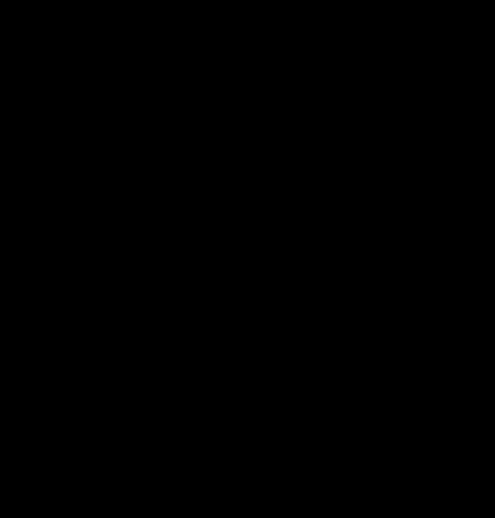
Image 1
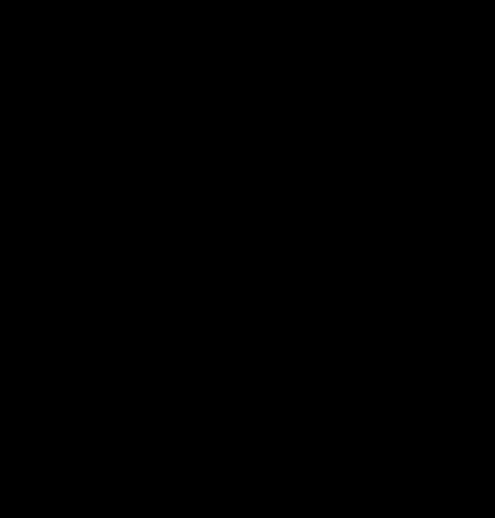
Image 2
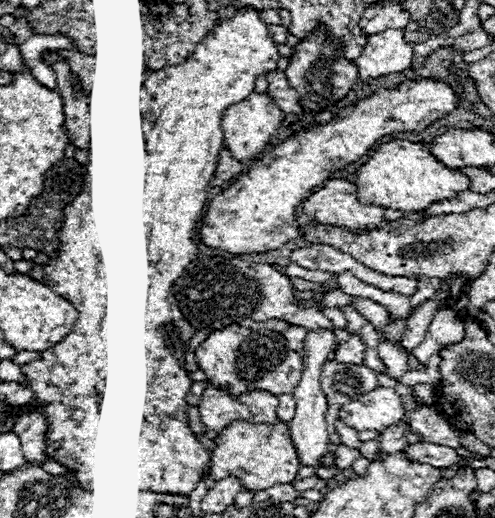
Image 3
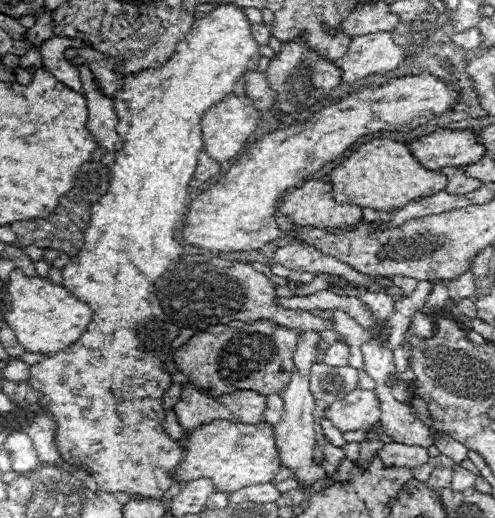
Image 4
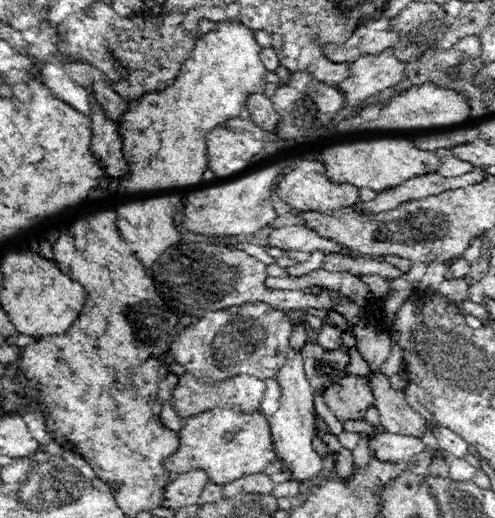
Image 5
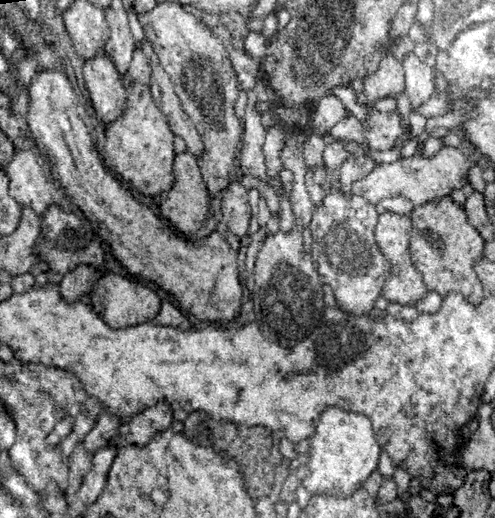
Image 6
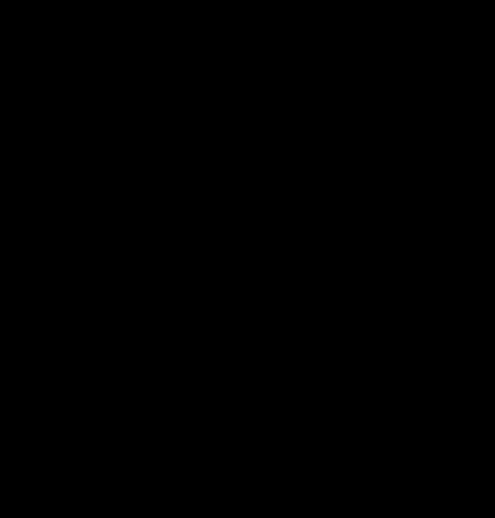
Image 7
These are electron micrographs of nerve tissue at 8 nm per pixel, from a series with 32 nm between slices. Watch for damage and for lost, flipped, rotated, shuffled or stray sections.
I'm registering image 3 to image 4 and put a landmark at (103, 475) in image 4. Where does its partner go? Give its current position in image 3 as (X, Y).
(86, 475)

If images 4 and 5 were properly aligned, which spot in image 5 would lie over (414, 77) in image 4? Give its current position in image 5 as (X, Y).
(418, 92)

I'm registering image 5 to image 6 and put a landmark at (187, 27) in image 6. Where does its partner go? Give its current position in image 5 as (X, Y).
(481, 222)

